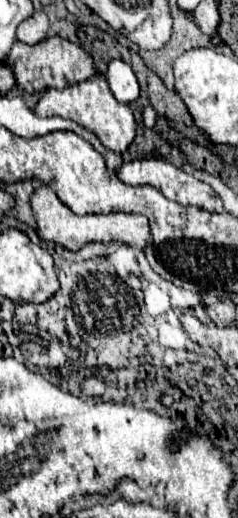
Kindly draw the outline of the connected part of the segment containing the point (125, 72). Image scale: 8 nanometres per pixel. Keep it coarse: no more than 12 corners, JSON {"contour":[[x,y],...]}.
{"contour":[[120,59],[110,61],[106,77],[118,101],[138,99],[136,75]]}

